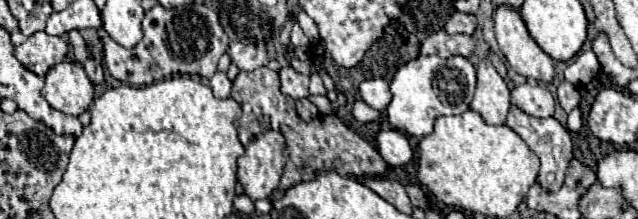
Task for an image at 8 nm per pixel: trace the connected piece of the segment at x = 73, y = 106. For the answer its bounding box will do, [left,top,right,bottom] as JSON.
[43,61,95,115]

